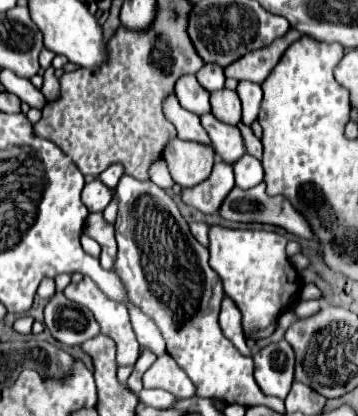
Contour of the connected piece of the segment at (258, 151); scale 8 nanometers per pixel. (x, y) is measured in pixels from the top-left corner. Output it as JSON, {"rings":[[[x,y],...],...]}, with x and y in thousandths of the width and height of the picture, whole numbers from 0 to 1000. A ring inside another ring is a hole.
{"rings":[[[668,298],[668,308],[673,308],[679,337],[684,337],[684,361],[690,361],[690,370],[701,370],[701,375],[712,375],[718,385],[729,385],[729,380],[735,380],[735,351],[729,351],[729,337],[707,322],[707,313],[701,313],[696,303]]]}

